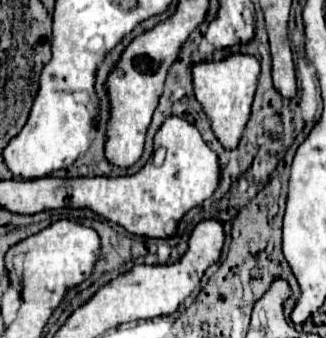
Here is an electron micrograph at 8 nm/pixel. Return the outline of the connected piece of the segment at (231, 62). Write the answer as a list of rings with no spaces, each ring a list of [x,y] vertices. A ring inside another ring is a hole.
[[[231,55],[223,61],[211,61],[211,63],[197,63],[193,65],[193,85],[195,85],[195,97],[203,105],[203,111],[207,113],[215,137],[221,141],[225,149],[237,149],[241,133],[249,121],[251,105],[257,89],[257,77],[259,77],[261,65],[253,55]]]

